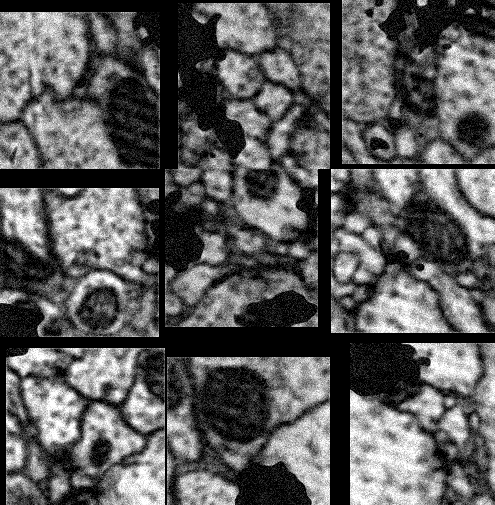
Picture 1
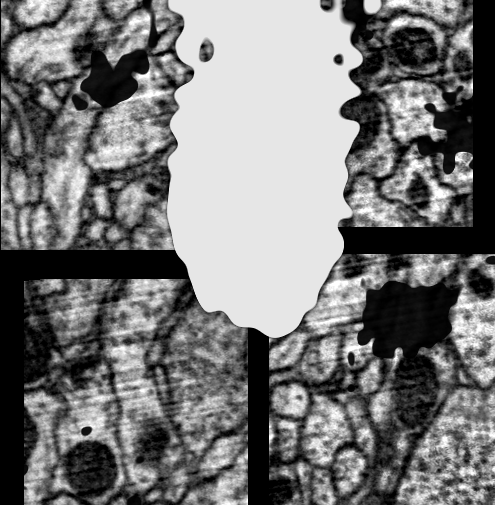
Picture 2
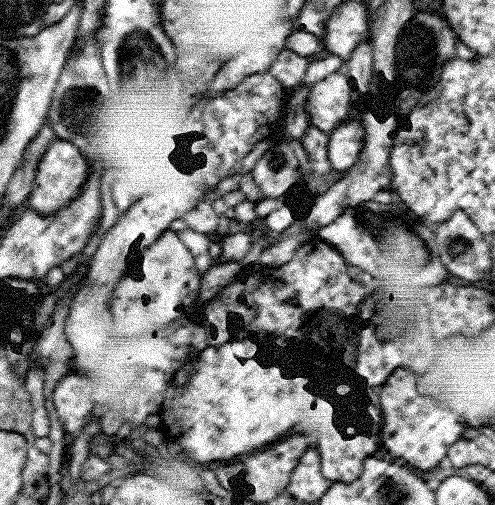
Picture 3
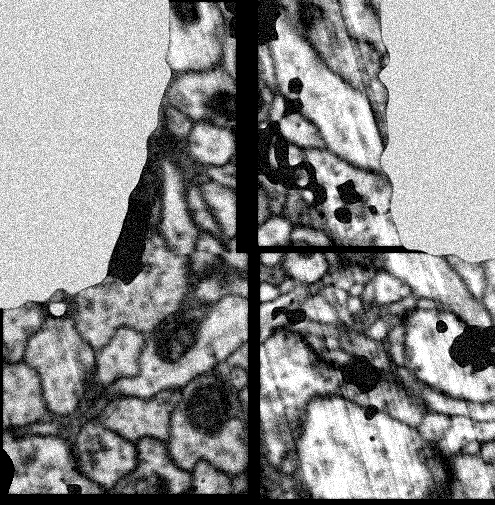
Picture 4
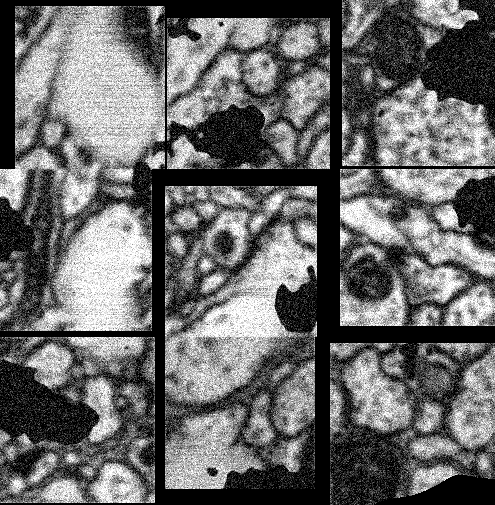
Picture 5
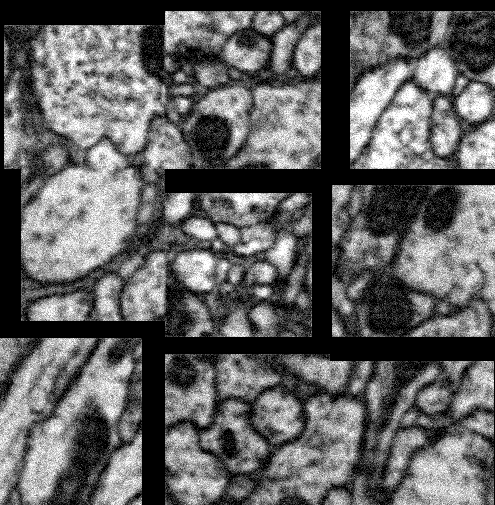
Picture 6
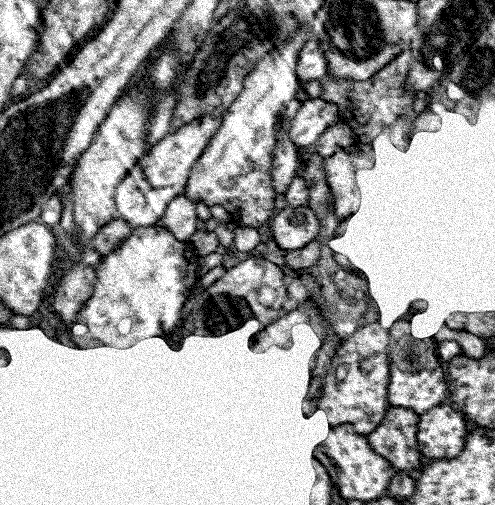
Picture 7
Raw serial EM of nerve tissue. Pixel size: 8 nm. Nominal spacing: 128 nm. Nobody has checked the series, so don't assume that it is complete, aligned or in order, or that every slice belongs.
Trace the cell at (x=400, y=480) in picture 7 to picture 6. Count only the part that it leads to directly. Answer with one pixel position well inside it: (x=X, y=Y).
(x=240, y=487)

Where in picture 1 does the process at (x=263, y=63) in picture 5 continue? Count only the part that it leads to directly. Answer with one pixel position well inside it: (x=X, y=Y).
(x=273, y=101)

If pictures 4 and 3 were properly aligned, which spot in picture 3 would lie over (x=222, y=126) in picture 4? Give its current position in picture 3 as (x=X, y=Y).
(x=330, y=24)

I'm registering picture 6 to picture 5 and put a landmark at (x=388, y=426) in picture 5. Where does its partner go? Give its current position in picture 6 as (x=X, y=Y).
(x=201, y=504)

